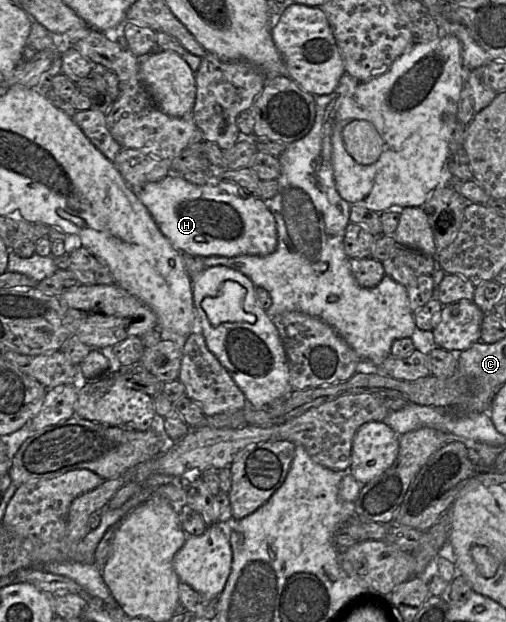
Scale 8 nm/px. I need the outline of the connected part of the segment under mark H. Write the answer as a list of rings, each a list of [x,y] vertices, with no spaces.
[[[168,175],[159,182],[145,185],[138,192],[138,198],[148,209],[160,231],[181,252],[202,257],[266,256],[273,253],[277,248],[277,223],[268,207],[268,202],[262,198],[242,193],[233,184],[207,184],[200,186],[185,180],[179,175]]]

